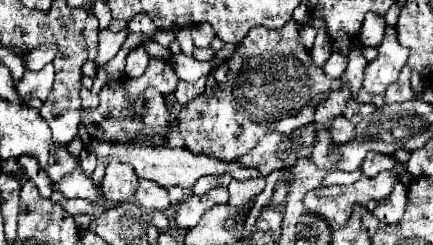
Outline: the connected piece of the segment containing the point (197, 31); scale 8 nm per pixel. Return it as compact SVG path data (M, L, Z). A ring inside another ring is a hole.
M197 24L193 26L193 42L197 48L209 48L215 38L215 32L209 24Z

